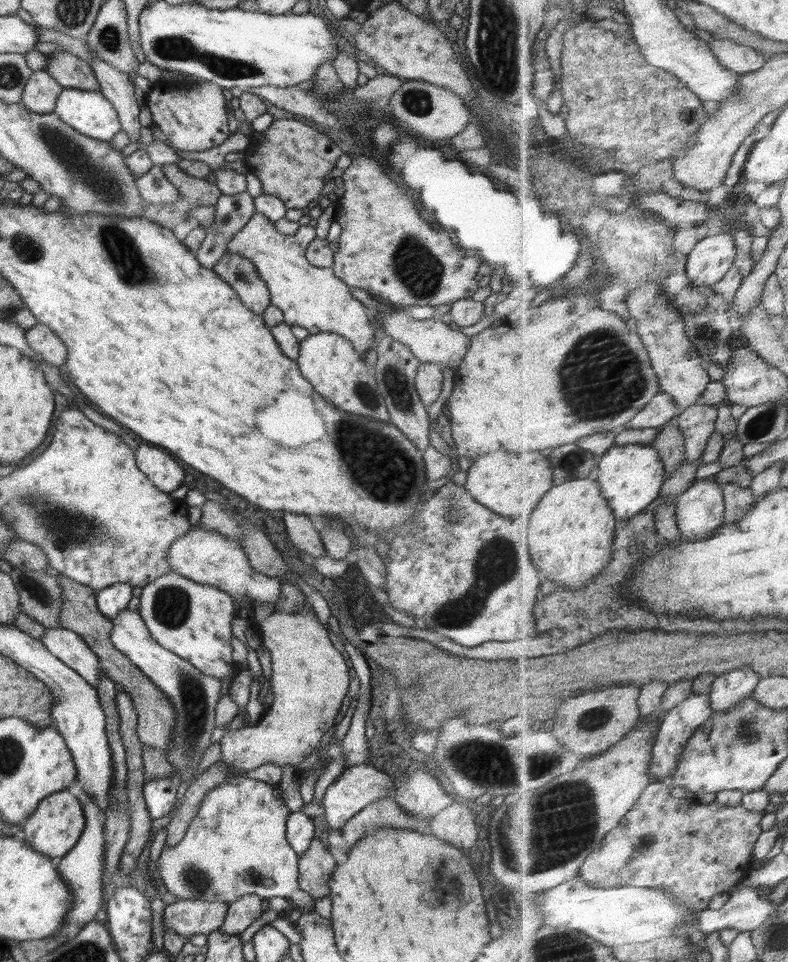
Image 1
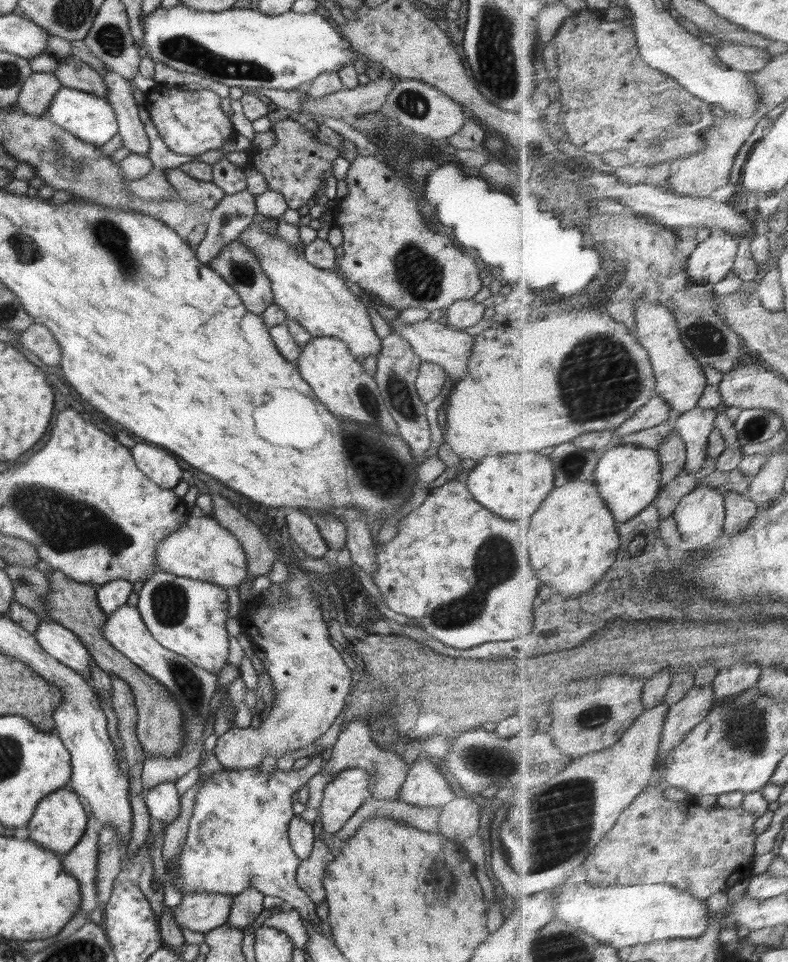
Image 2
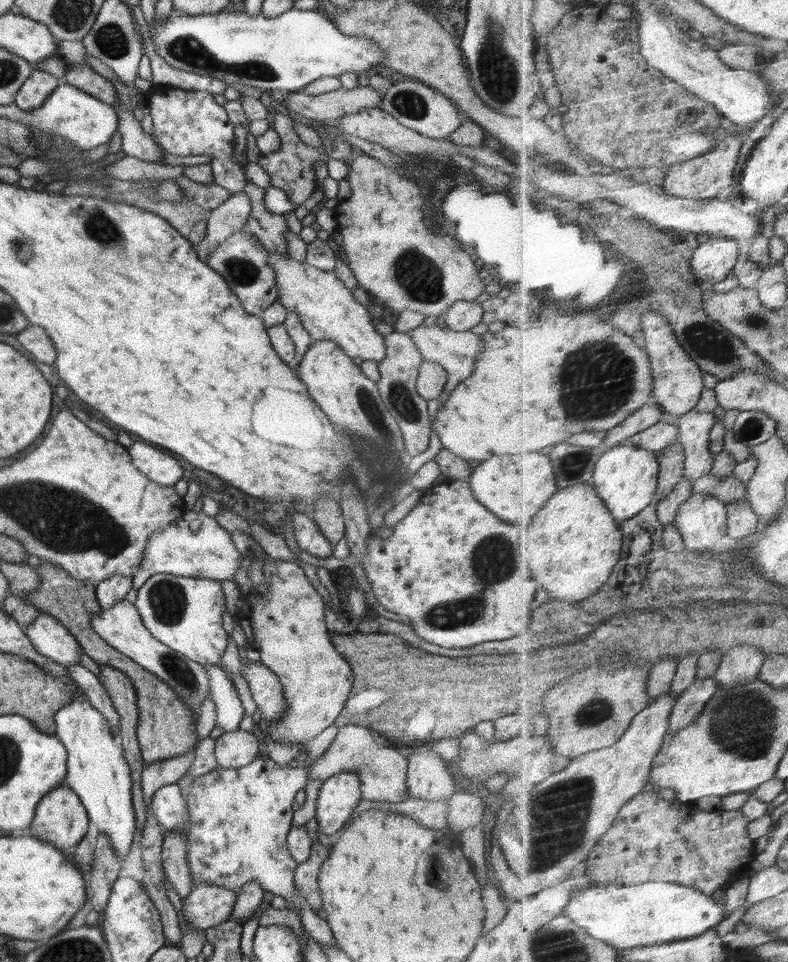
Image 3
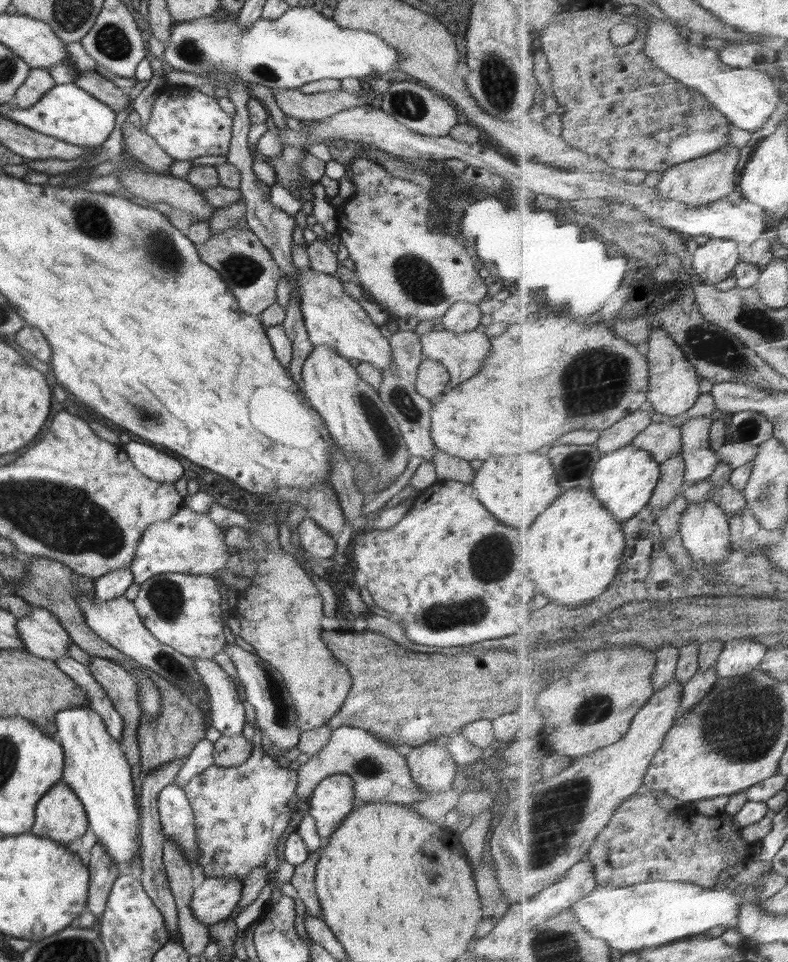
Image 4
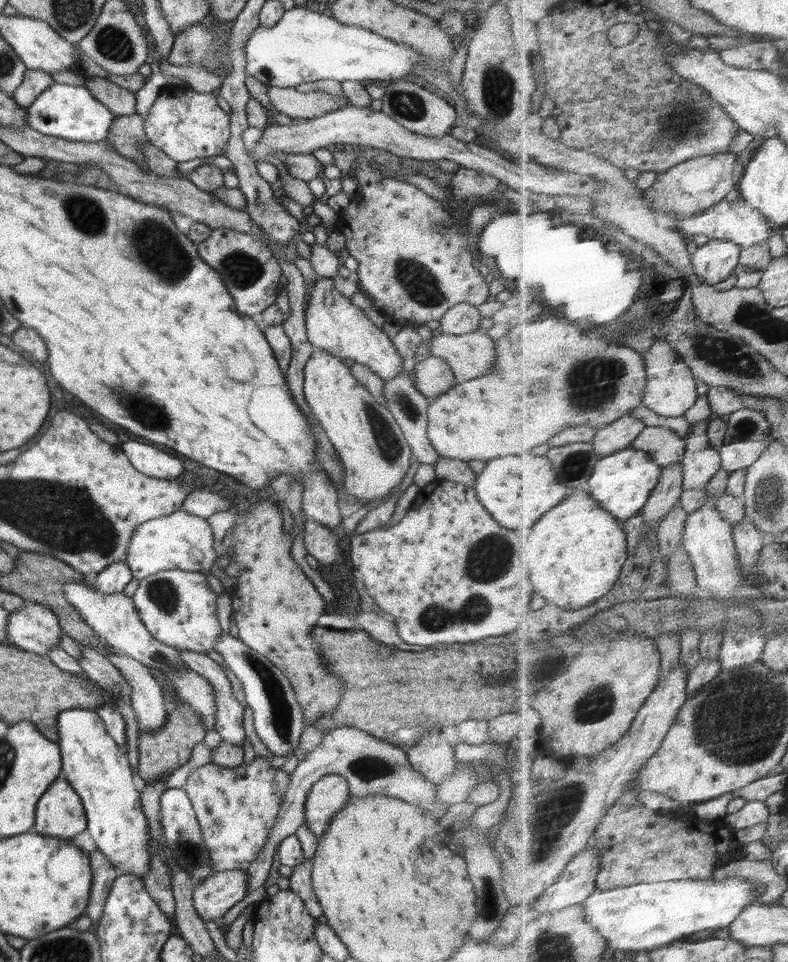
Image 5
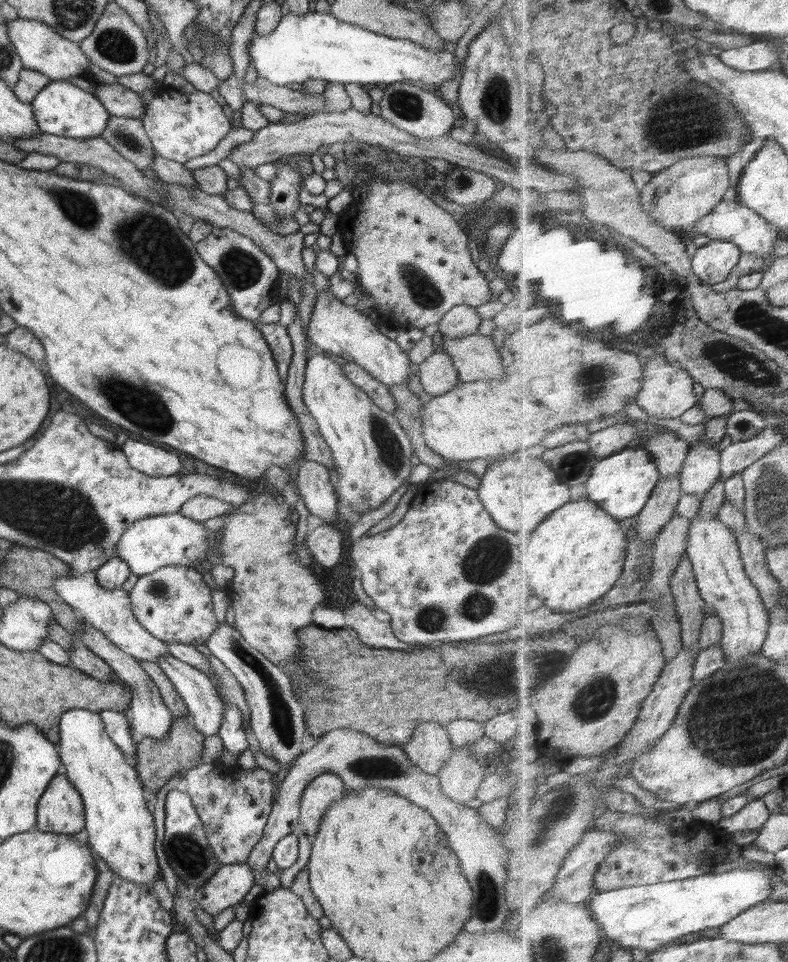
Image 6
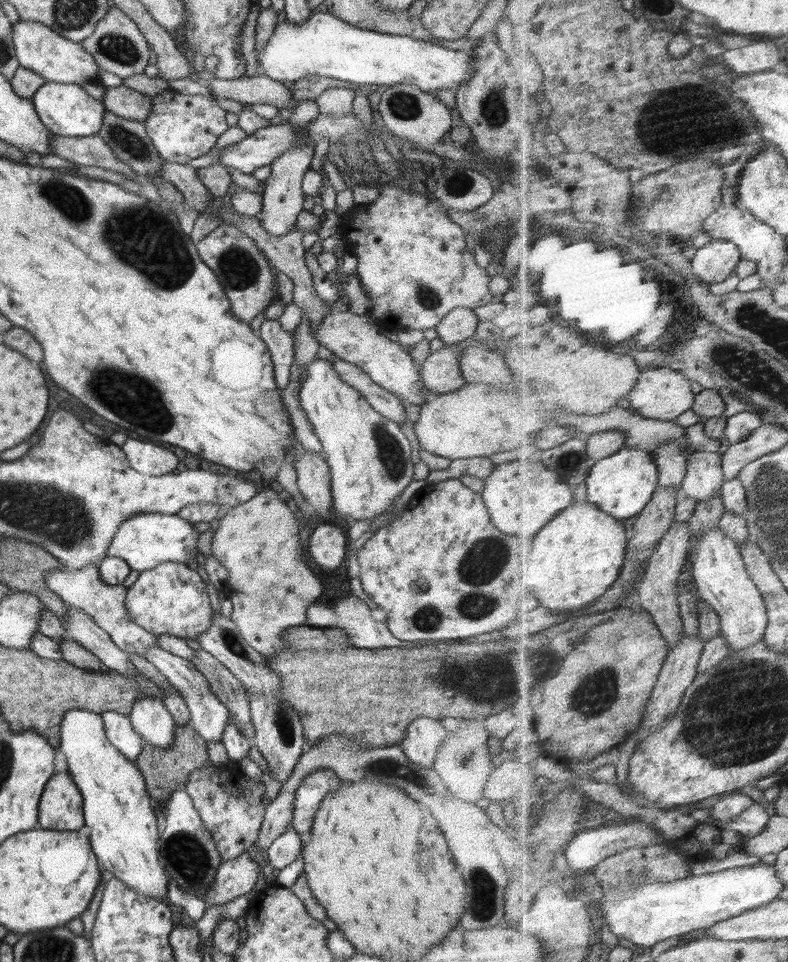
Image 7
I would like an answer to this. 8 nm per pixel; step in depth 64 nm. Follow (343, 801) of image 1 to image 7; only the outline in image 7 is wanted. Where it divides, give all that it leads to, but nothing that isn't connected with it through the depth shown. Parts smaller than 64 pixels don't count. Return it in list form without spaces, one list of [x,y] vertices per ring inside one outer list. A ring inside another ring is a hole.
[[[326,768],[315,770],[303,778],[302,784],[297,786],[293,802],[292,828],[303,839],[311,834],[311,826],[323,798],[331,792],[336,792],[340,785],[341,780],[336,773]]]

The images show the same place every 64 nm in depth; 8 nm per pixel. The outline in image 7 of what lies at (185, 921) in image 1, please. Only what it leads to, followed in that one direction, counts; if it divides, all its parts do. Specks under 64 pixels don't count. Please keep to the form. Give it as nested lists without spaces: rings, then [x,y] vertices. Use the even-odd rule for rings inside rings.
[[[248,852],[232,859],[232,861],[223,861],[218,868],[214,882],[202,896],[207,906],[222,905],[222,903],[230,902],[252,891],[258,882],[258,877],[263,874],[263,872],[260,871],[260,865],[258,863],[259,862],[254,861],[254,859],[250,857]]]

